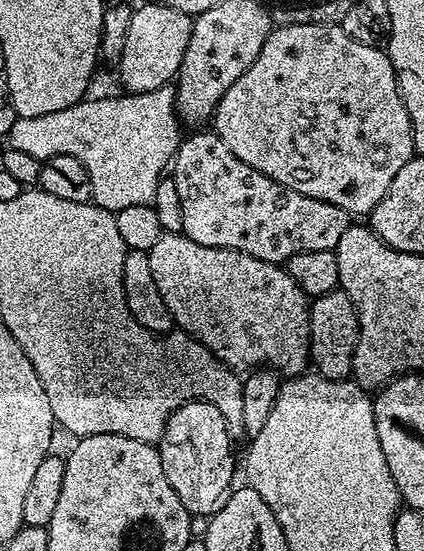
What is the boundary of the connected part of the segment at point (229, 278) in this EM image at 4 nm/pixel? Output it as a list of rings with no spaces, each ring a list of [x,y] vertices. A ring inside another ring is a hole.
[[[163,232],[148,258],[152,278],[181,331],[194,336],[220,362],[235,370],[267,367],[283,377],[301,376],[310,364],[310,300],[285,267],[231,248],[200,246],[185,234]]]

